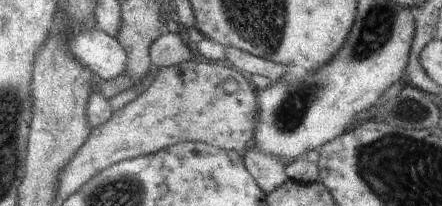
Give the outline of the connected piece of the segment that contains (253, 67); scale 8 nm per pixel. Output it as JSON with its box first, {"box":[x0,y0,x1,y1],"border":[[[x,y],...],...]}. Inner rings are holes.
{"box":[224,47,291,82],"border":[[[225,47],[224,52],[226,52],[226,60],[229,60],[232,66],[241,73],[258,74],[270,79],[271,82],[276,81],[278,76],[291,69],[289,66],[268,62],[264,58],[253,56],[235,47]]]}

